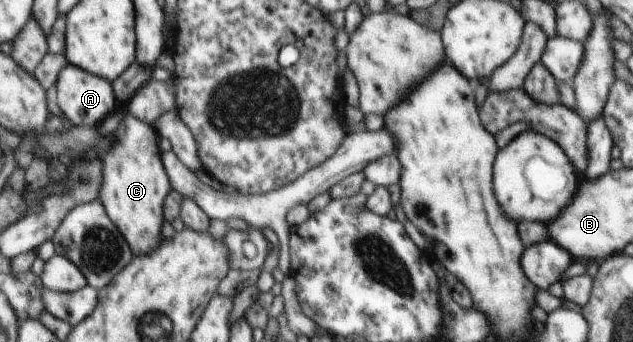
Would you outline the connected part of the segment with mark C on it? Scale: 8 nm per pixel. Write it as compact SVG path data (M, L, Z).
M129 113L123 120L114 120L116 123L116 143L102 157L103 183L98 199L104 204L105 211L124 236L133 255L144 256L163 241L163 200L172 187L159 155L159 137L155 129Z

